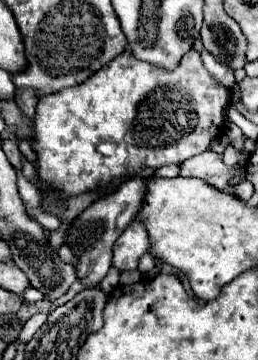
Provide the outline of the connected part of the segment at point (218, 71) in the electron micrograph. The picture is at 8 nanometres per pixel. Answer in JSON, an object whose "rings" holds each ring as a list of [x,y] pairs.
{"rings":[[[204,50],[204,52],[200,52],[202,54],[202,60],[204,60],[204,66],[206,66],[206,70],[222,84],[222,86],[226,86],[226,88],[232,88],[234,86],[234,72],[230,72],[228,70],[228,66],[226,64],[222,64],[222,62],[218,62],[212,54],[208,54],[208,50]]]}

